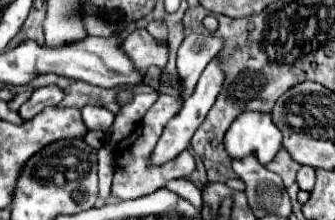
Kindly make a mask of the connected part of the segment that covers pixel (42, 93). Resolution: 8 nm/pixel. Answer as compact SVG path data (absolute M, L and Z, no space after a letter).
M48 85L48 87L40 87L32 93L32 97L20 107L20 117L22 119L30 119L36 113L40 113L44 107L54 107L64 99L64 91L58 89L56 85Z

